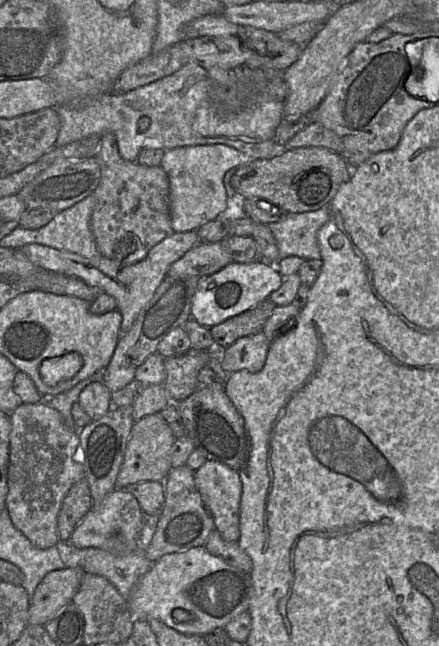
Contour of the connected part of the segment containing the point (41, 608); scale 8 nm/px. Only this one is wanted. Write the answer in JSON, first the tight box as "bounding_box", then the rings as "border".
{"bounding_box":[28,567,85,625],"border":[[[65,567],[48,572],[31,598],[28,624],[43,625],[72,601],[85,571],[81,567]]]}

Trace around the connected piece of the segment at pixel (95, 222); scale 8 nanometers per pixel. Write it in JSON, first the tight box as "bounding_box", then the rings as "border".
{"bounding_box":[90,132,174,260],"border":[[[113,132],[101,135],[96,155],[101,178],[92,193],[96,198],[90,227],[100,254],[106,258],[123,260],[138,247],[149,252],[155,245],[174,233],[170,214],[170,182],[162,167],[147,167],[125,160],[119,153]]]}

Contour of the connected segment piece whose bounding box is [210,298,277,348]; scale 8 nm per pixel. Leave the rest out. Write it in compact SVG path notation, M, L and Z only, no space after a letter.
M270 298L210 328L217 345L228 348L238 339L261 332L277 305Z

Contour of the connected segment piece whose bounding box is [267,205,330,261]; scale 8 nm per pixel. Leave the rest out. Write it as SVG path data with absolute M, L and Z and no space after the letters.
M325 205L312 212L286 214L282 221L267 225L276 239L280 260L290 256L320 259L317 233L329 218L329 205Z

